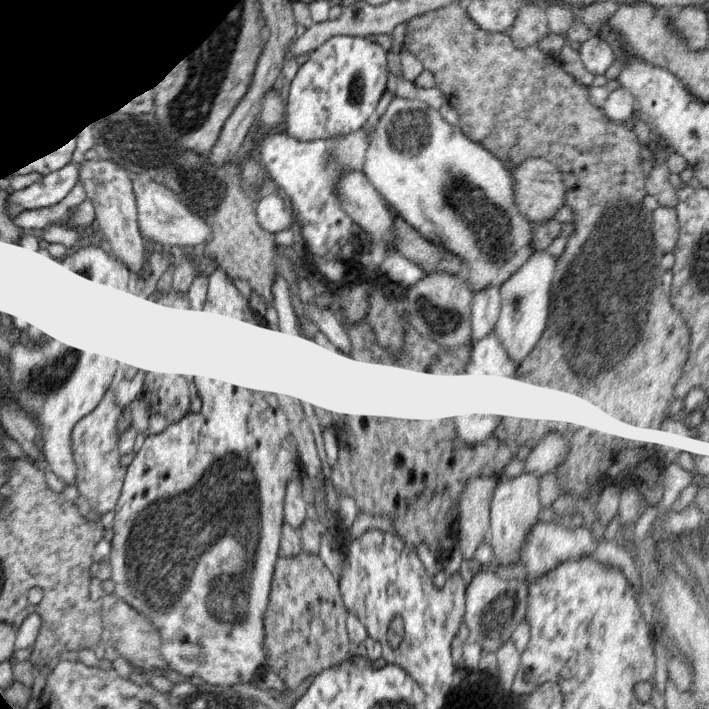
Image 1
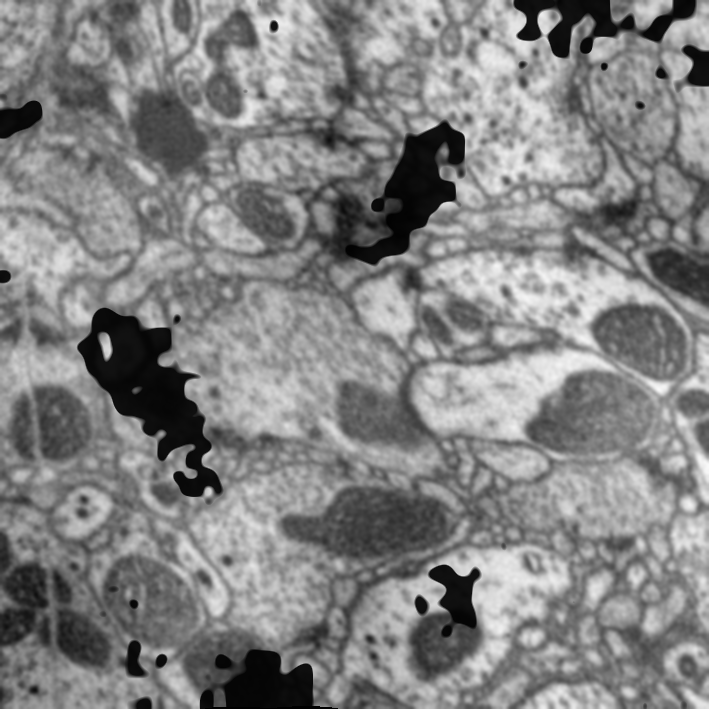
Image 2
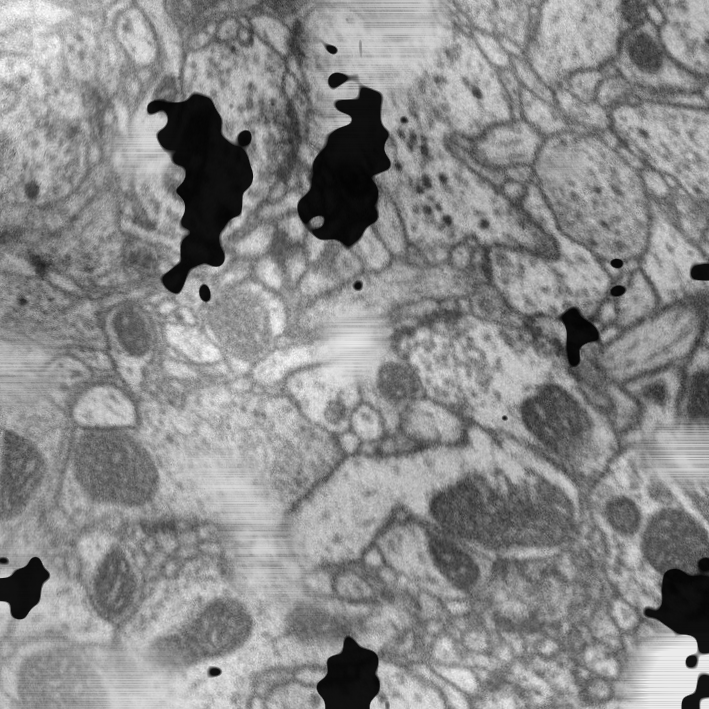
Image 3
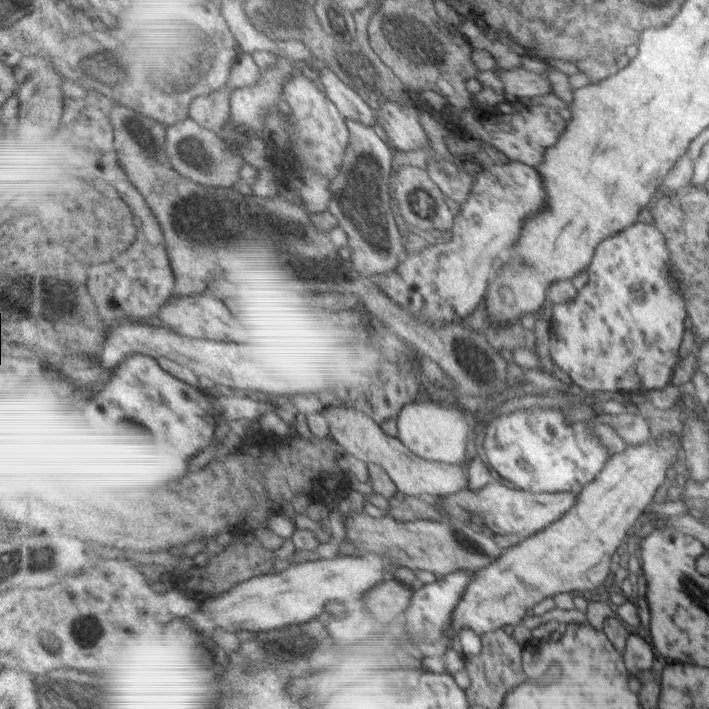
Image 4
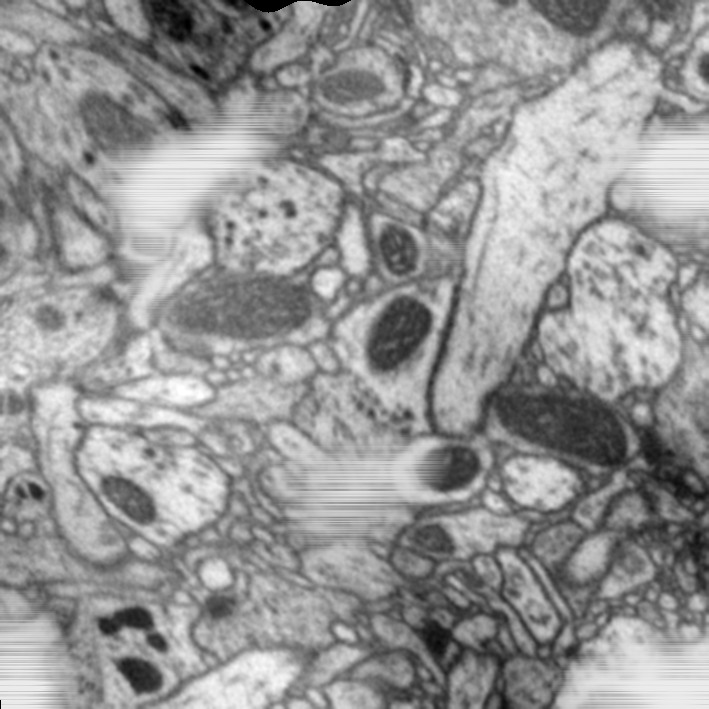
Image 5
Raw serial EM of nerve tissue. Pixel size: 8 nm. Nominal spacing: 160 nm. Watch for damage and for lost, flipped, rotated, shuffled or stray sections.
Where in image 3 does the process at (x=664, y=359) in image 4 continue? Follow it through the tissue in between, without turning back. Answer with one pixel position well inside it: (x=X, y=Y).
(x=570, y=289)

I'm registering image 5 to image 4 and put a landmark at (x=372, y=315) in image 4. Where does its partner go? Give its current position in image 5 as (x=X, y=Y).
(x=355, y=364)

